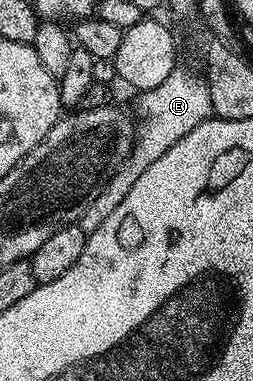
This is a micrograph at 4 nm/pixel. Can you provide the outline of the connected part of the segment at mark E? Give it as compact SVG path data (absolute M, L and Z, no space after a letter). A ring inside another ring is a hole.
M184 68L175 69L171 76L167 76L167 80L163 80L163 84L159 84L159 88L151 88L140 95L142 118L139 118L133 153L129 155L124 166L114 174L113 179L105 185L101 194L95 196L95 200L91 200L91 208L83 212L79 223L82 230L91 232L99 228L99 224L103 224L107 216L111 216L111 212L115 212L115 208L123 204L123 196L131 192L131 184L135 184L135 180L143 176L146 168L155 164L155 160L159 160L163 152L179 144L179 140L183 140L187 132L191 132L191 128L199 128L199 124L206 122L213 114L208 85L203 81L202 75L197 74L192 74Z

